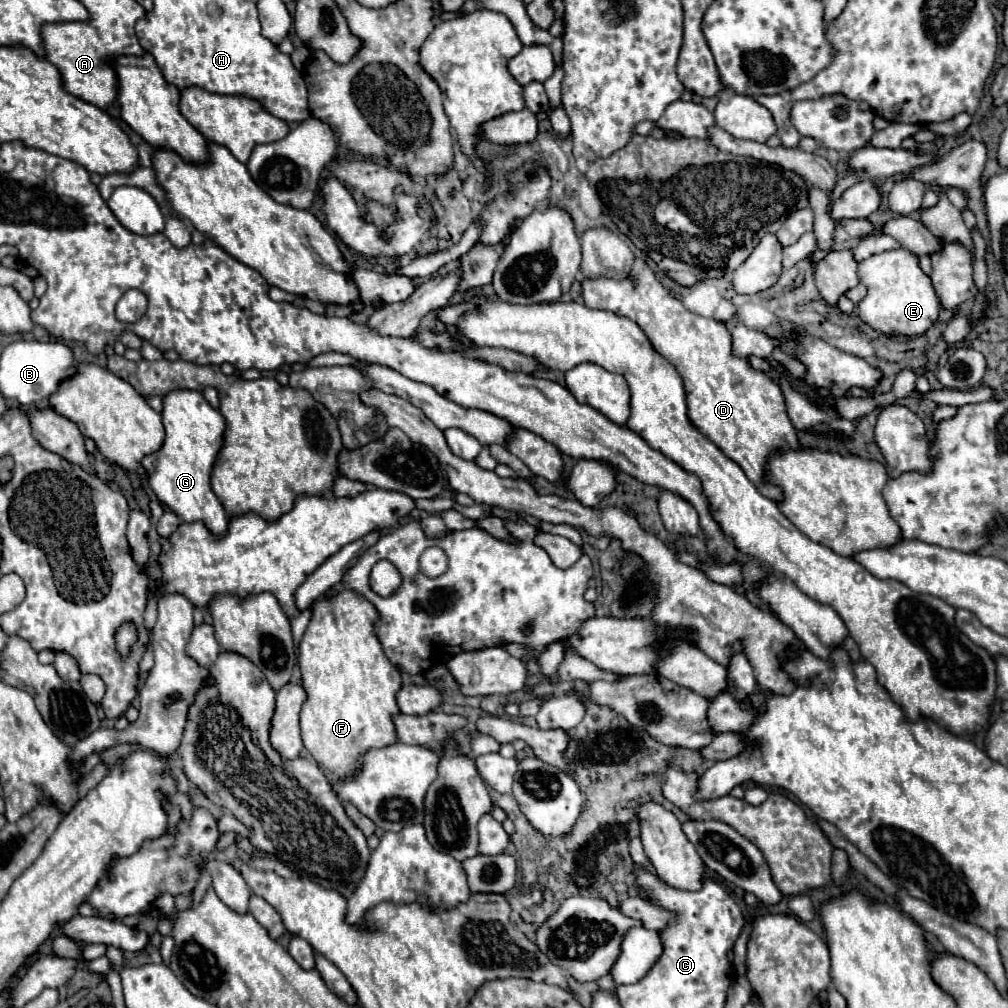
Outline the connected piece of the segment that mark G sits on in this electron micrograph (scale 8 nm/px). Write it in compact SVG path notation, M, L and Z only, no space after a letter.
M171 390L163 396L163 426L165 440L153 454L143 456L141 464L147 472L149 488L169 506L181 520L201 520L221 534L227 526L227 514L221 504L213 504L213 490L209 486L209 470L213 468L213 454L221 448L221 434L225 432L225 418L219 410L213 410L205 396L197 390Z

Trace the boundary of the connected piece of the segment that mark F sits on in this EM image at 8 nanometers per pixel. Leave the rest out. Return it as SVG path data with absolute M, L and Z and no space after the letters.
M339 588L337 594L321 596L313 602L311 622L299 644L297 660L303 680L301 686L307 694L307 700L303 702L299 714L303 744L307 752L311 752L311 756L317 760L317 764L325 766L325 770L333 770L333 774L349 774L361 750L369 750L373 746L389 746L389 742L397 740L397 734L393 730L393 714L399 714L395 692L401 688L401 674L383 652L383 646L375 632L375 620L379 620L379 612L371 602L367 602L355 590Z

